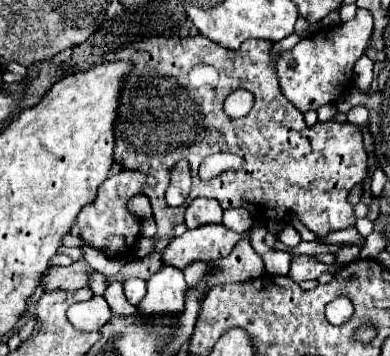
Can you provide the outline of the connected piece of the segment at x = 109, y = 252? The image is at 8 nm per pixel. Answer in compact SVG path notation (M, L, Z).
M120 170L120 172L114 172L106 182L104 186L98 188L98 196L92 204L84 206L84 210L78 214L78 220L76 224L82 228L82 240L90 242L96 250L100 250L104 256L108 258L122 258L122 256L128 256L132 250L134 250L134 244L138 240L138 232L140 232L140 218L130 214L126 210L126 202L128 198L124 194L118 194L118 192L134 192L134 194L140 194L140 186L142 184L148 184L152 186L154 184L154 178L152 176L146 176L146 174L138 174L138 172L130 172L130 170Z

